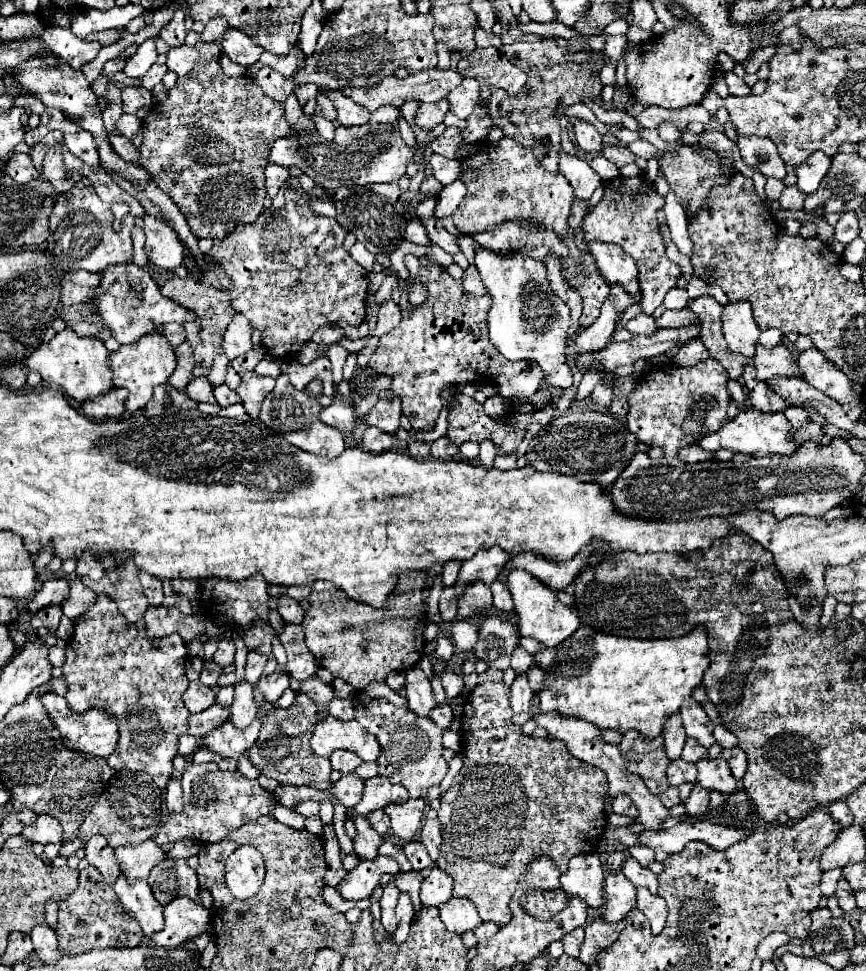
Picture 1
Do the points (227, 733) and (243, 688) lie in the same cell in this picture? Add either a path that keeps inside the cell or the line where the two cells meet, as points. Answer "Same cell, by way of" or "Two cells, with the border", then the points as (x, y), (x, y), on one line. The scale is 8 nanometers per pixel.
Two cells, with the border (230, 717), (236, 726), (240, 728), (248, 727), (249, 723), (252, 723), (252, 720), (255, 718), (259, 706)

